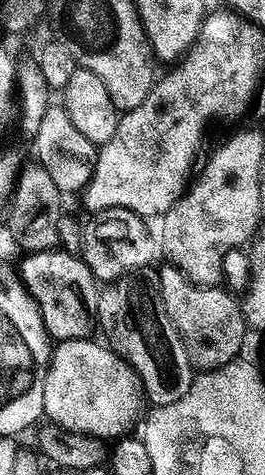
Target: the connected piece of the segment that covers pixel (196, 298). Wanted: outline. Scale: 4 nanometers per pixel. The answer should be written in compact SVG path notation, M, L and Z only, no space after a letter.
M169 264L163 266L163 270L157 271L158 291L162 293L162 303L168 312L168 320L176 324L176 332L180 332L184 340L184 348L188 352L190 363L199 371L205 372L235 361L241 355L238 353L241 352L242 345L246 342L246 334L248 335L248 327L242 315L239 299L229 289L218 286L197 286L175 266Z

